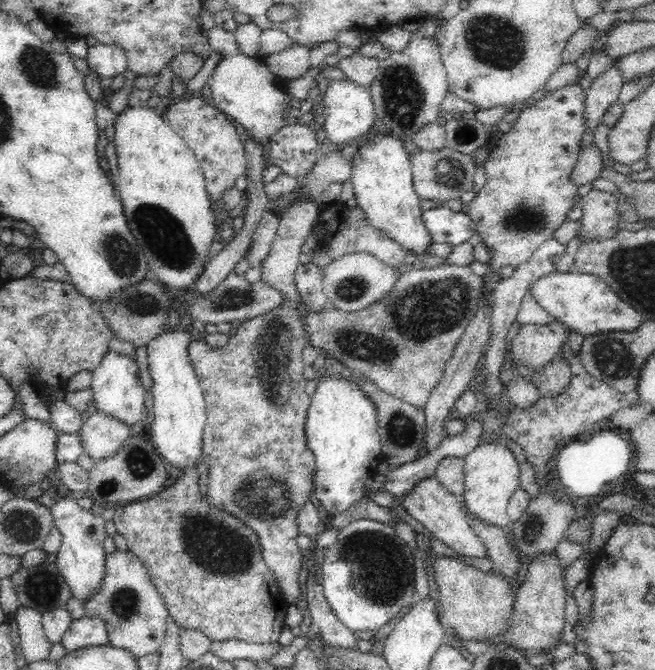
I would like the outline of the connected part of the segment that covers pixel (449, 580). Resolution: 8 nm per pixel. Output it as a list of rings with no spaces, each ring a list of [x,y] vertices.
[[[433,556],[433,562],[443,619],[456,636],[462,640],[482,642],[506,632],[515,597],[502,575],[494,571],[482,573],[453,557]]]

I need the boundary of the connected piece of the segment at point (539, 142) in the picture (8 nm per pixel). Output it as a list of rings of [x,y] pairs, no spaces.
[[[575,82],[564,88],[557,89],[555,91],[548,91],[542,100],[536,102],[532,106],[526,107],[519,113],[519,117],[515,120],[512,125],[512,129],[507,133],[501,133],[493,140],[488,142],[488,156],[485,162],[485,185],[479,190],[468,205],[468,214],[474,221],[478,236],[482,239],[486,245],[486,248],[490,250],[490,260],[487,262],[492,268],[493,272],[498,272],[502,266],[512,266],[516,269],[520,264],[524,264],[531,256],[538,250],[538,247],[546,240],[552,239],[555,231],[562,226],[562,223],[567,218],[568,211],[578,206],[576,201],[576,186],[570,178],[573,164],[578,160],[580,151],[580,141],[585,130],[584,120],[584,102],[586,100],[586,90],[584,90],[580,84]]]

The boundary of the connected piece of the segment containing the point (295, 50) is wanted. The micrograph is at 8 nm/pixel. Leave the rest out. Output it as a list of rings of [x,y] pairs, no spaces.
[[[292,43],[283,51],[268,55],[264,58],[268,70],[277,78],[286,81],[298,80],[310,69],[310,49],[300,43]]]

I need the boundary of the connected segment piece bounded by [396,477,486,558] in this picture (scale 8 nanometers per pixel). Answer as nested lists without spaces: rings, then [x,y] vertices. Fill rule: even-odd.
[[[435,477],[424,478],[417,482],[404,498],[396,500],[396,504],[401,505],[414,520],[418,520],[424,528],[430,530],[436,540],[444,542],[458,554],[476,558],[486,556],[485,546],[468,524],[467,514],[462,508],[460,498],[448,493],[444,485],[440,484]]]

